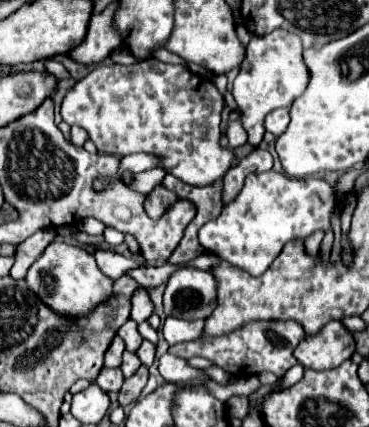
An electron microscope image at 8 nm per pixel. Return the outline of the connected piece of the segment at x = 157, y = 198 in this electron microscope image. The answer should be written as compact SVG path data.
M156 186L150 196L144 200L144 210L150 218L160 218L168 208L170 204L174 204L178 200L178 196L170 190L166 190L164 186Z

